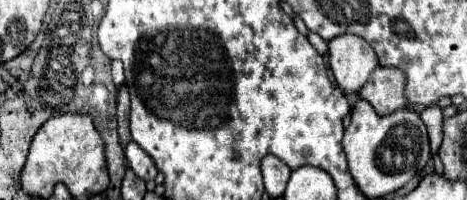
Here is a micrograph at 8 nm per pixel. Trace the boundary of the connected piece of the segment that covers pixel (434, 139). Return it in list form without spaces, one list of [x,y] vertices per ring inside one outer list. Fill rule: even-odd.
[[[433,105],[433,107],[427,107],[421,113],[421,119],[425,121],[427,131],[429,131],[431,153],[437,153],[439,145],[441,145],[441,139],[443,139],[443,113],[441,113],[441,109],[437,105]]]

